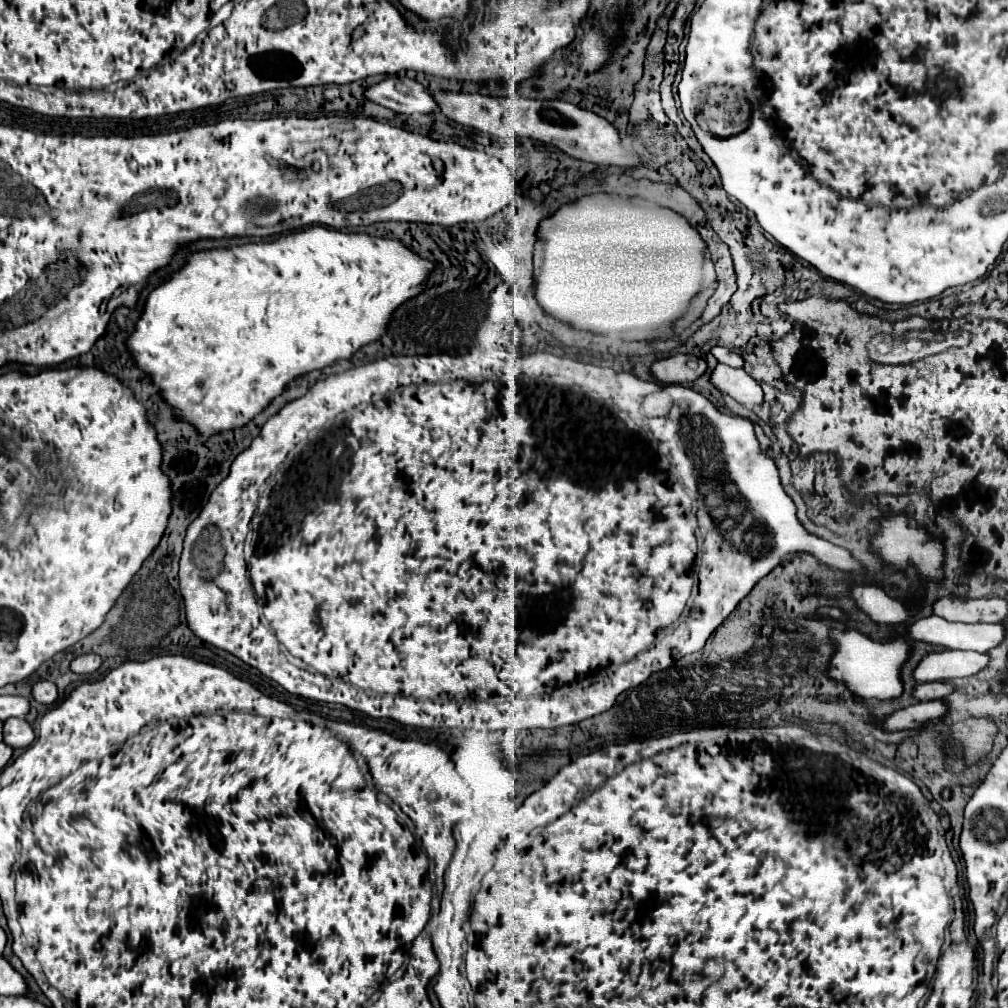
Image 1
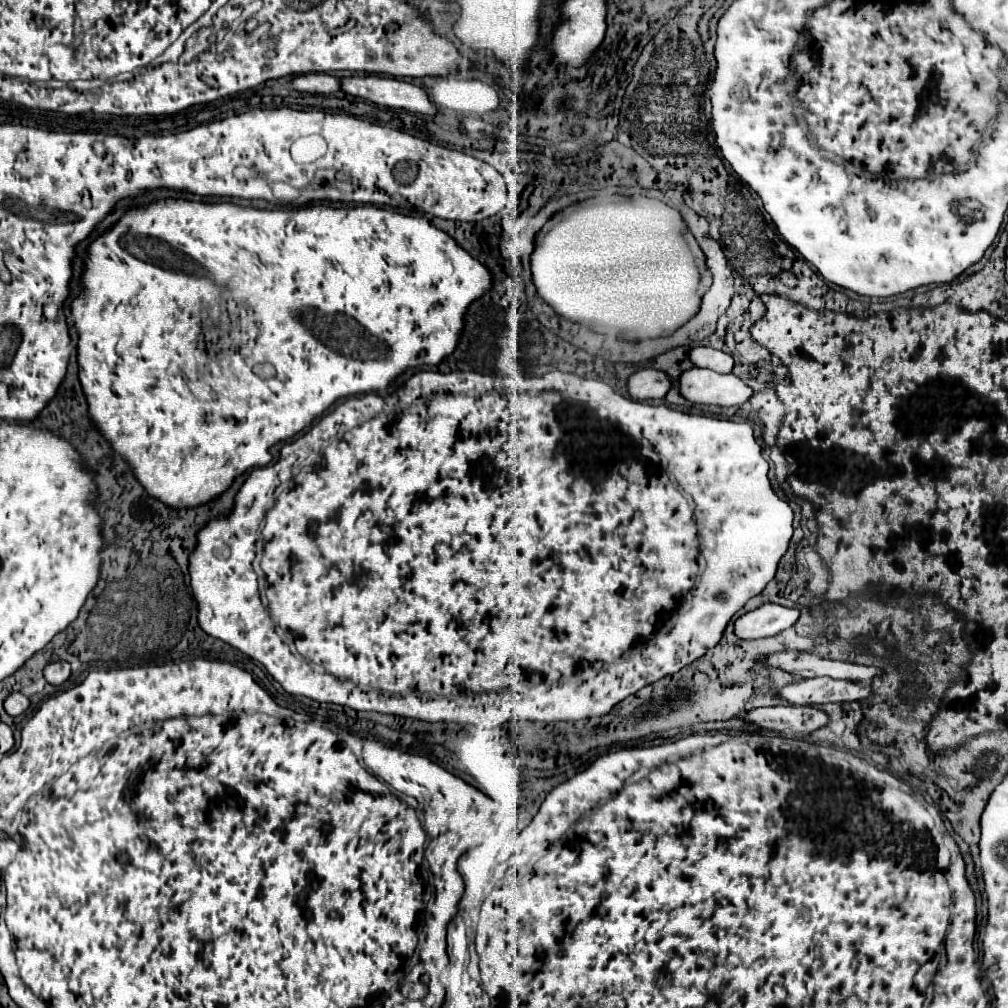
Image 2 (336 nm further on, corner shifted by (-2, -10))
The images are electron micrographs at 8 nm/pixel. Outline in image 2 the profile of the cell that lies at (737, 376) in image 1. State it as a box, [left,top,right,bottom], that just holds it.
[680,368,752,408]

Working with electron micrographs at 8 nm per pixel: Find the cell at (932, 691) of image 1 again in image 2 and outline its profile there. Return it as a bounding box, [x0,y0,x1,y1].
[776,678,870,706]

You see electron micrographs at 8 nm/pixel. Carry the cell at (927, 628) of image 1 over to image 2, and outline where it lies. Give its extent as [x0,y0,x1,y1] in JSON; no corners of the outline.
[734,604,800,640]

